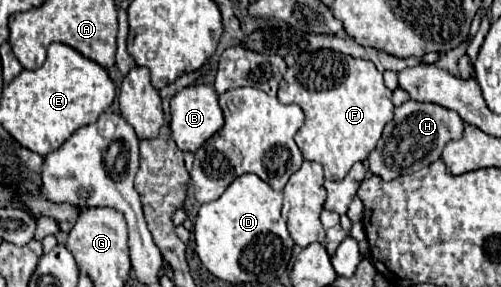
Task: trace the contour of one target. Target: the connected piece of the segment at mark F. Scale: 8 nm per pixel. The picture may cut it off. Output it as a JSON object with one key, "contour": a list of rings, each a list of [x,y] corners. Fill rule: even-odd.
{"contour":[[[321,49],[317,53],[303,53],[297,57],[295,65],[287,69],[281,79],[277,97],[281,103],[297,103],[305,113],[305,123],[295,135],[303,157],[307,161],[317,161],[325,169],[325,179],[341,181],[357,161],[365,161],[381,139],[383,127],[393,119],[391,91],[383,83],[383,75],[367,59],[345,57],[337,51]]]}

